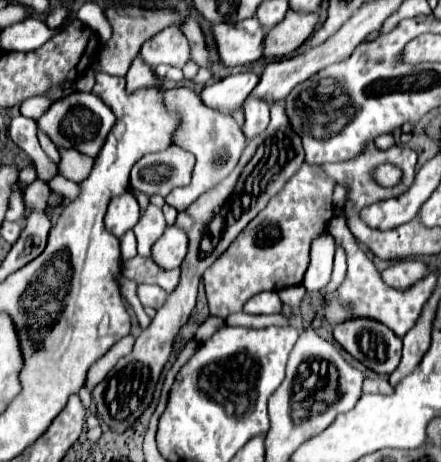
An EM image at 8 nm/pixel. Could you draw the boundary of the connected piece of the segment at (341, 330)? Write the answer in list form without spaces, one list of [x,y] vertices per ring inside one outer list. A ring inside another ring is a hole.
[[[347,320],[333,328],[335,340],[377,374],[389,376],[401,360],[401,340],[375,320]]]

